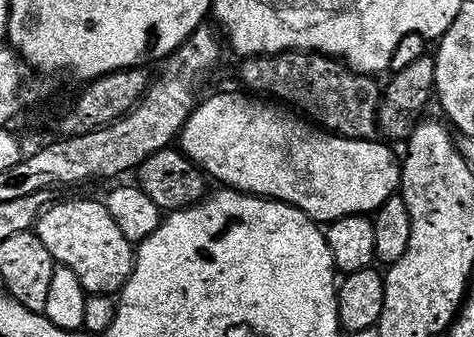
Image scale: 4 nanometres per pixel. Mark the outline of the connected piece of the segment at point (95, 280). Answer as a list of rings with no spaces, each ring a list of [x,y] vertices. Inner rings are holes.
[[[65,201],[62,205],[50,204],[37,220],[35,232],[58,266],[75,271],[75,275],[79,275],[79,283],[83,283],[86,294],[120,294],[133,274],[134,242],[129,241],[127,235],[123,235],[123,231],[119,231],[119,223],[111,219],[111,211],[102,202],[101,205],[97,201]]]

